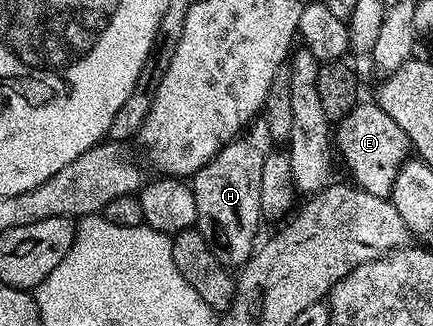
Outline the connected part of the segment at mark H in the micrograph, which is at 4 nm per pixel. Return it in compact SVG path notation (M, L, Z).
M257 117L191 176L190 186L198 205L196 227L217 258L229 268L243 267L257 246L256 234L260 231L262 220L262 165L273 150L269 126L264 118Z

